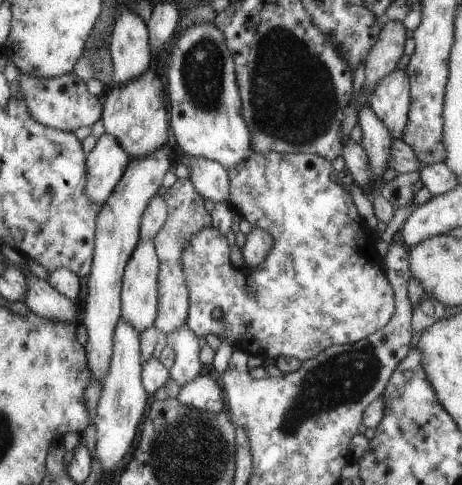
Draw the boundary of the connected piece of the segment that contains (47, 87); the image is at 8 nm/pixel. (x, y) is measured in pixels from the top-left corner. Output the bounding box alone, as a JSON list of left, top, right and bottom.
[18,71,103,132]

